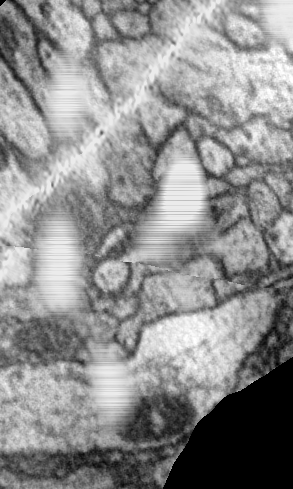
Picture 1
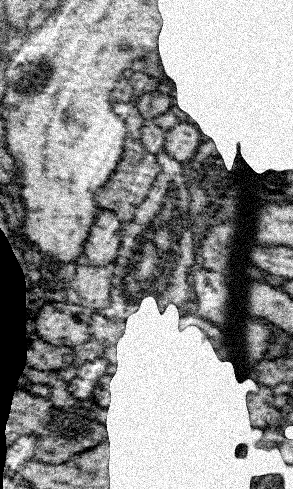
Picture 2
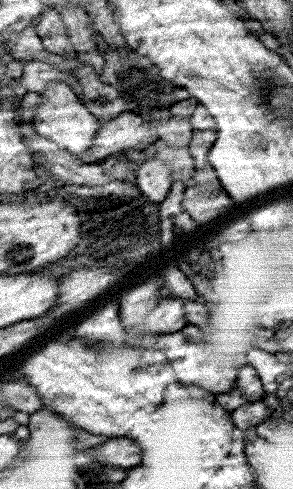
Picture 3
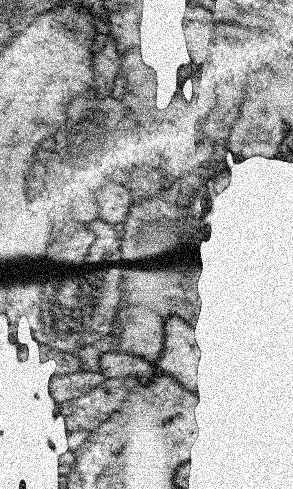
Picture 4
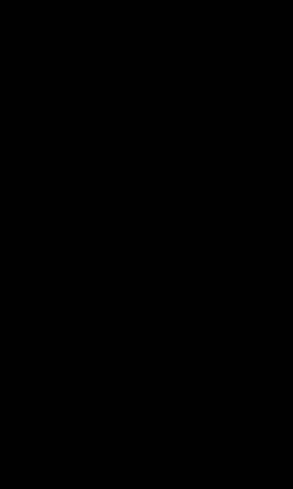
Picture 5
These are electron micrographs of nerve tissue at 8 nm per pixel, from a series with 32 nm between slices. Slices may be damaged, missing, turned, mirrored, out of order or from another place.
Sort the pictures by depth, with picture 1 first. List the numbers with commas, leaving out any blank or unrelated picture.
1, 3, 2, 4

